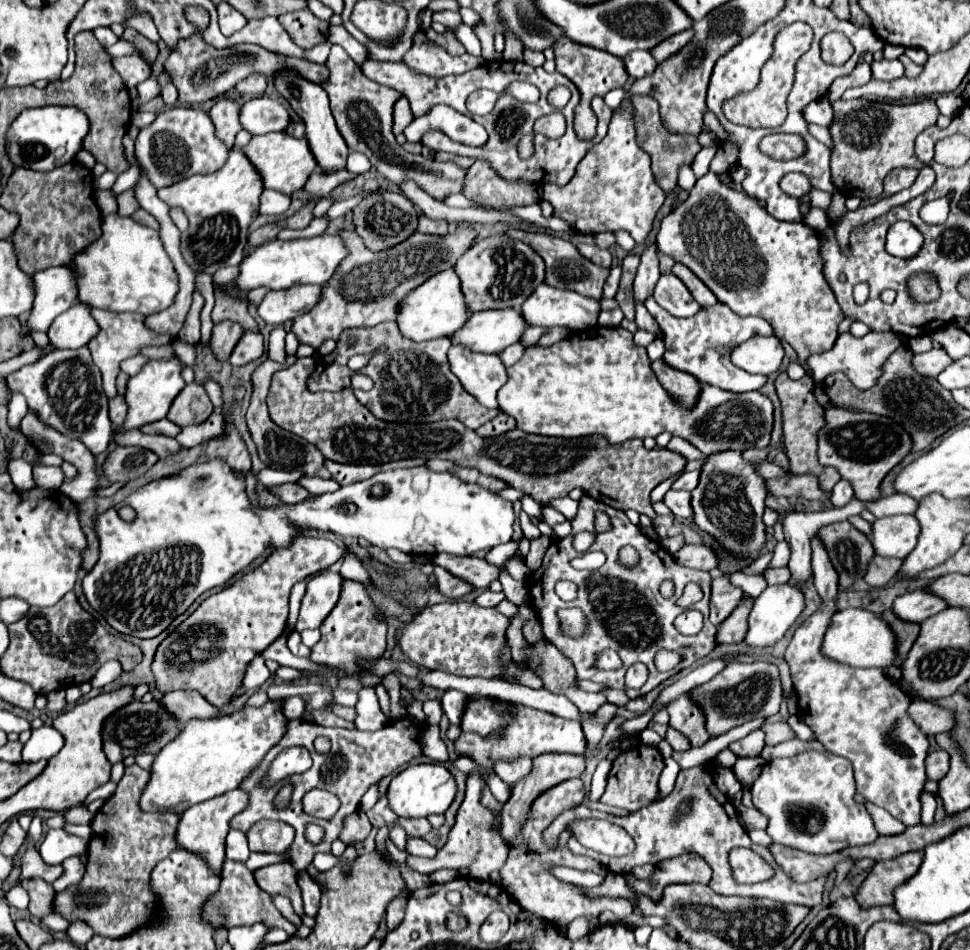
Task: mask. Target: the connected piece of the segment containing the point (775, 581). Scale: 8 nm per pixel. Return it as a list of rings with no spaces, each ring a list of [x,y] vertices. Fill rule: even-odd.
[[[787,567],[767,568],[763,574],[768,586],[785,584],[790,579]]]

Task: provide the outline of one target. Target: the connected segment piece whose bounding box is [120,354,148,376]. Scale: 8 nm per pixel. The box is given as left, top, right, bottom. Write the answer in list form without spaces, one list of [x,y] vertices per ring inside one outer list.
[[[132,356],[132,358],[128,358],[128,360],[124,360],[124,364],[120,364],[120,368],[122,368],[122,372],[126,372],[128,376],[134,376],[134,374],[138,374],[140,370],[142,370],[142,366],[148,362],[148,358],[146,356]]]

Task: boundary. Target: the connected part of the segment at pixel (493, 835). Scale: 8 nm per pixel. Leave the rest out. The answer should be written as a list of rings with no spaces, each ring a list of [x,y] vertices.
[[[470,774],[466,782],[466,798],[458,810],[456,824],[450,830],[446,846],[434,856],[434,858],[418,858],[408,856],[406,866],[420,874],[432,874],[440,868],[470,868],[470,876],[478,880],[488,880],[490,872],[496,872],[504,866],[504,860],[508,856],[508,846],[502,842],[500,834],[494,830],[494,814],[480,804],[480,794],[484,788],[484,780],[478,774]]]

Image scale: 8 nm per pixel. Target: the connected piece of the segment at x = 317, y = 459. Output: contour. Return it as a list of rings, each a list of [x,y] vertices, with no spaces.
[[[296,354],[292,356],[286,356],[284,362],[274,362],[274,360],[266,360],[262,366],[256,368],[256,372],[252,374],[252,384],[254,384],[254,392],[252,392],[252,402],[250,402],[250,408],[248,408],[248,414],[246,414],[246,422],[248,422],[248,430],[256,442],[256,448],[258,448],[258,454],[260,454],[260,460],[270,466],[270,468],[276,468],[276,470],[302,470],[306,476],[320,476],[320,478],[329,479],[330,472],[326,470],[324,466],[324,456],[322,452],[310,444],[310,442],[304,442],[300,436],[296,434],[290,434],[282,428],[278,428],[270,416],[268,416],[268,408],[266,408],[266,394],[268,394],[268,388],[270,388],[270,378],[274,372],[290,366],[296,362]]]

